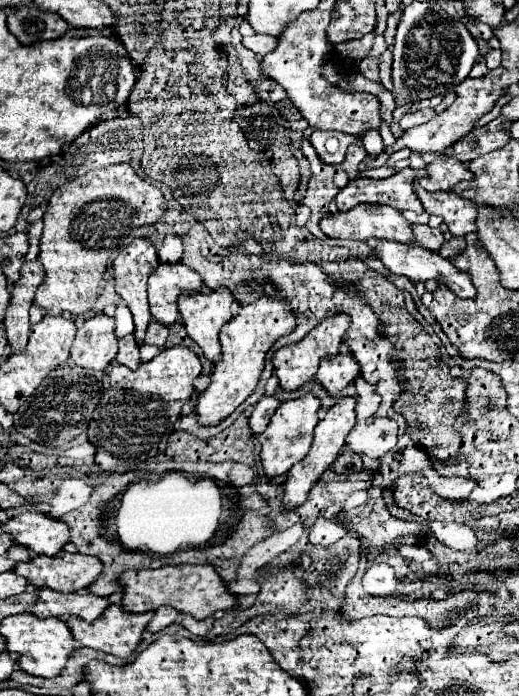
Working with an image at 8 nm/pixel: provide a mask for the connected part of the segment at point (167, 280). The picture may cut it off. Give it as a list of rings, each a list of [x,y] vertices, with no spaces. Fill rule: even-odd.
[[[161,262],[149,276],[149,306],[151,316],[171,326],[179,318],[177,310],[177,296],[185,290],[201,290],[203,280],[201,276],[187,268],[185,264],[165,264]]]

